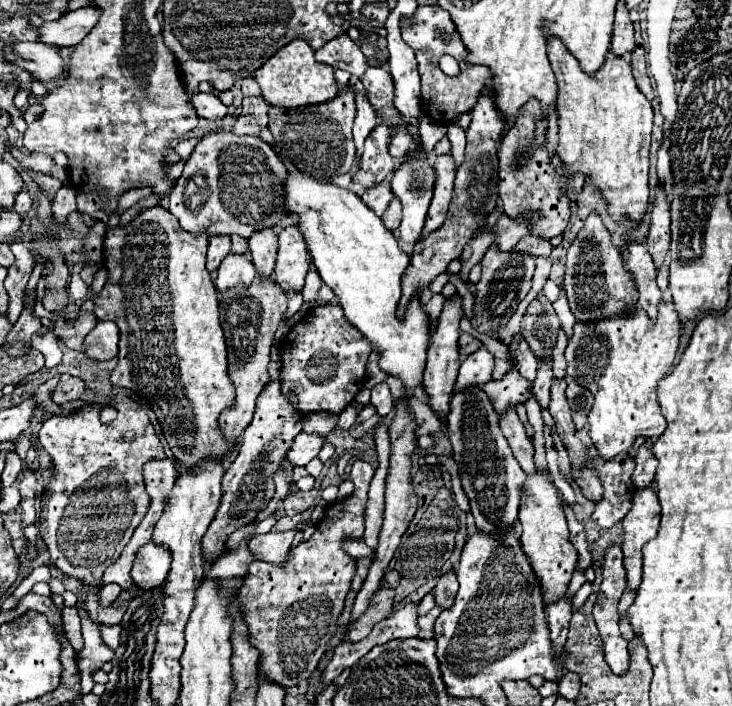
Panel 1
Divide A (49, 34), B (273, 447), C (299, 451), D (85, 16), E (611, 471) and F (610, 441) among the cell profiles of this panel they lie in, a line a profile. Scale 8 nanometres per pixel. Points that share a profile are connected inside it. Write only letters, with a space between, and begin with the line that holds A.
A D
B
C
E
F

